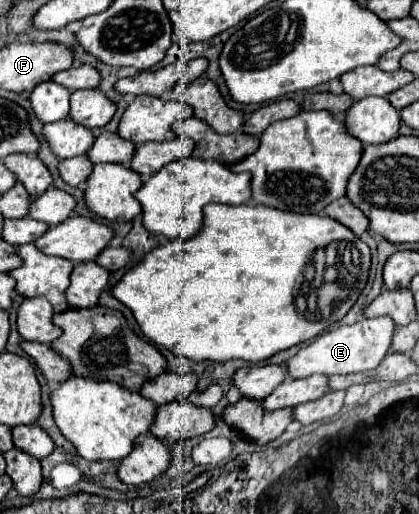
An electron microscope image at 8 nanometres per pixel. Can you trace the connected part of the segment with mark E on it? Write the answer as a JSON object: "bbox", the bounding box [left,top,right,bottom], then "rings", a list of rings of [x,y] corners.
{"bbox":[287,316,395,378],"rings":[[[389,316],[379,318],[361,318],[351,326],[339,326],[335,330],[319,334],[307,346],[303,346],[289,362],[287,370],[291,378],[305,378],[311,374],[353,374],[353,372],[367,372],[387,356],[391,342],[393,342],[395,322]]]}

